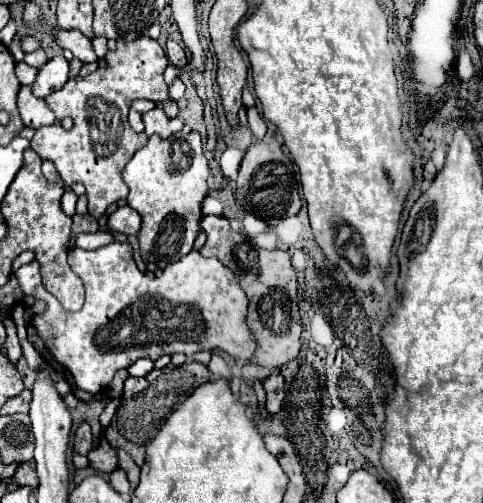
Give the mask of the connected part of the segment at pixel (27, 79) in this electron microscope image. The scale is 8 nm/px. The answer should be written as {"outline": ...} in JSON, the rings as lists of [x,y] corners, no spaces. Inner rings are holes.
{"outline":[[[24,61],[16,63],[16,77],[18,77],[18,81],[20,81],[22,85],[32,85],[32,83],[34,83],[32,79],[36,77],[36,71],[38,71],[38,69],[26,65]]]}

